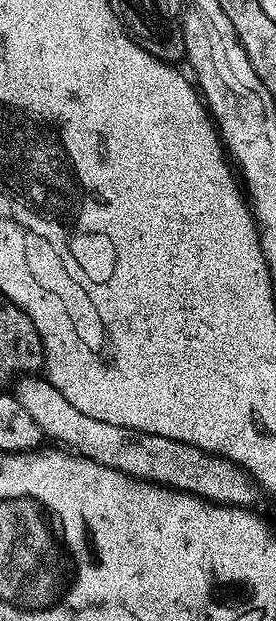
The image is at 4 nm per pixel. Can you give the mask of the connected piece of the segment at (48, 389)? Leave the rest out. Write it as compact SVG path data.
M23 377L17 380L17 387L16 398L24 413L36 421L43 436L47 440L55 439L58 442L55 444L81 455L83 459L116 469L132 479L171 487L173 491L183 491L207 503L220 503L223 507L250 509L260 496L254 480L241 467L219 455L209 455L192 445L184 445L184 441L172 441L172 437L156 437L156 433L140 433L136 429L124 429L120 425L108 425L108 421L96 421L96 417L87 417L85 413L80 413L80 409L75 409L61 395L60 389L56 389L45 377Z

